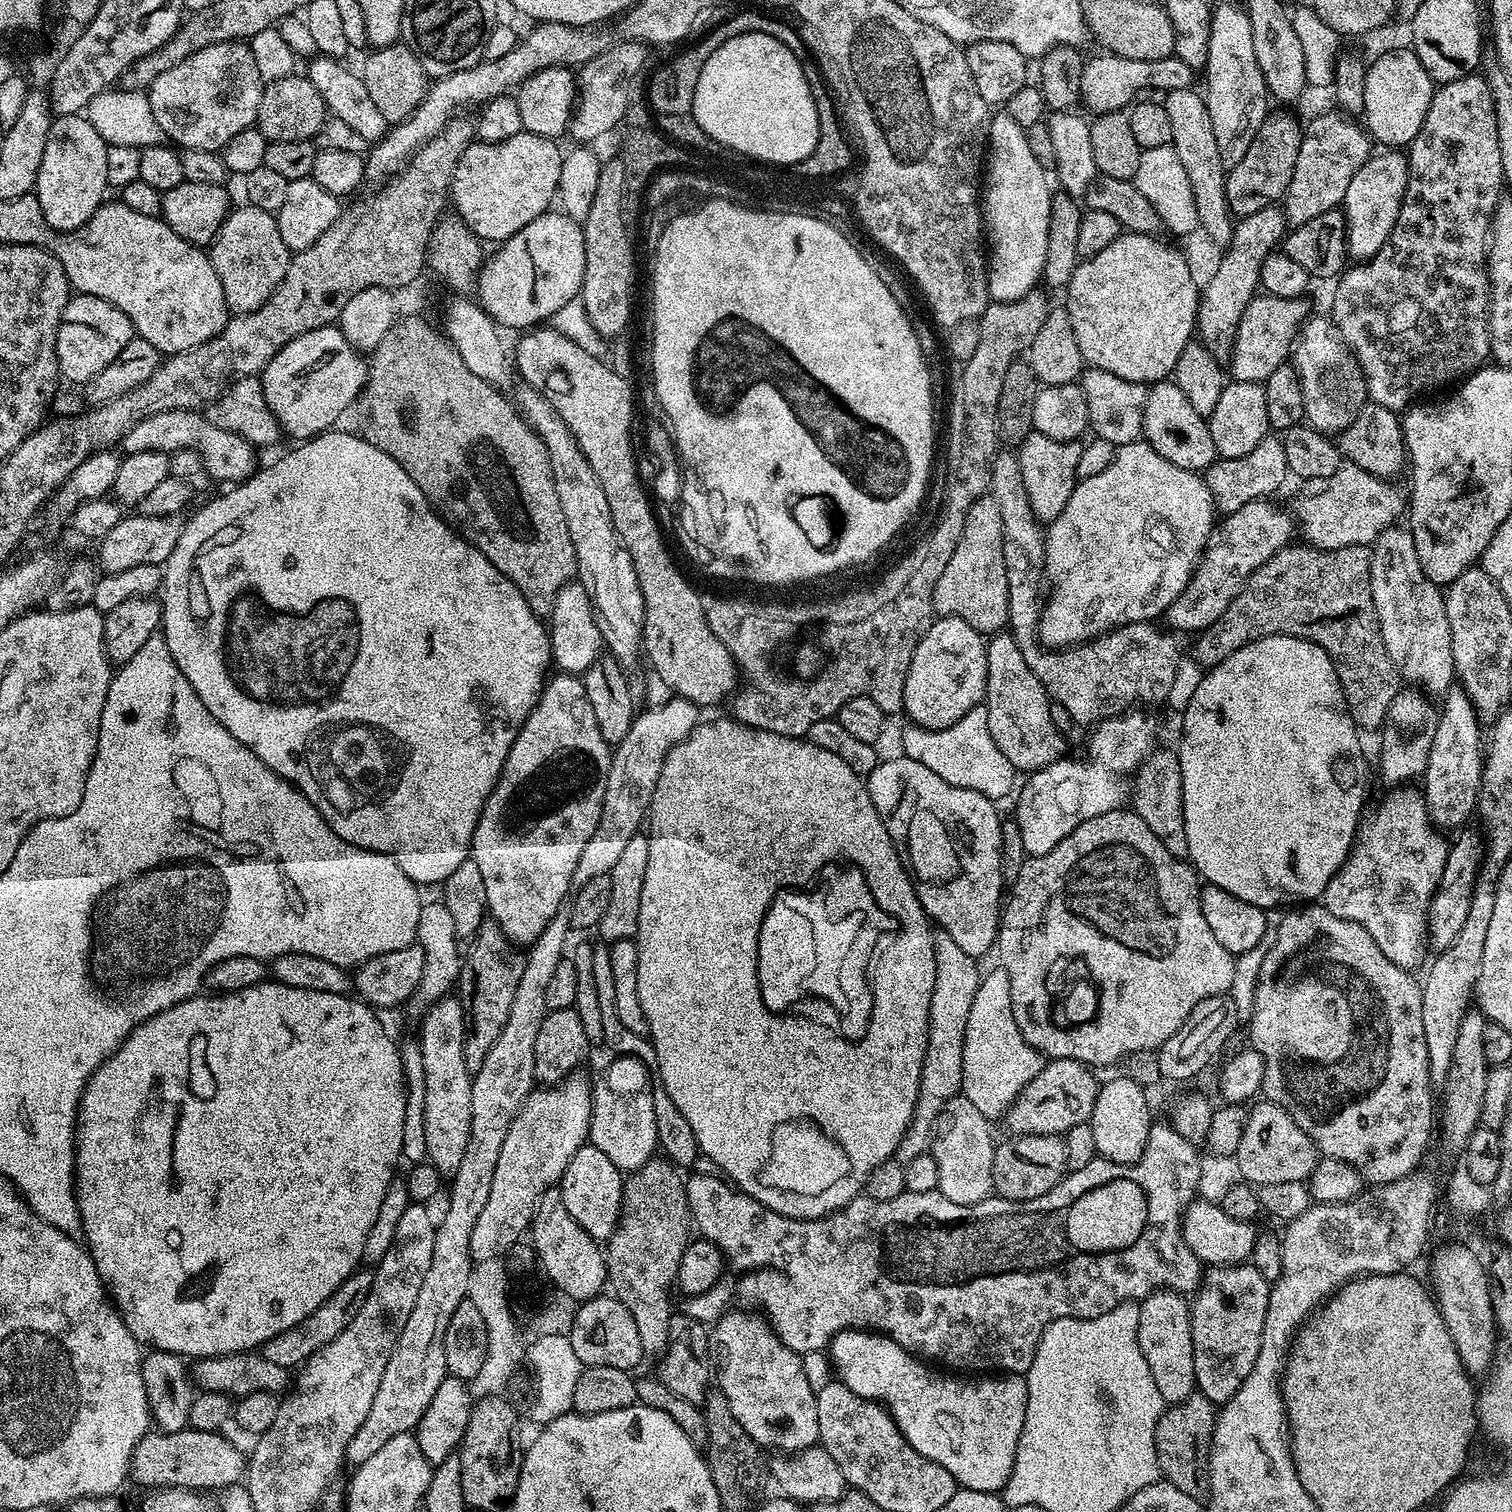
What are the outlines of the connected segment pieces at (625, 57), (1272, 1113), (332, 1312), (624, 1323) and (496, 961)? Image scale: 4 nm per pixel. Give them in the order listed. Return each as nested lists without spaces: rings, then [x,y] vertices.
[[[635,40],[616,42],[616,45],[605,47],[601,56],[586,62],[578,72],[578,99],[574,105],[574,115],[570,121],[570,136],[576,140],[596,140],[607,134],[611,128],[620,124],[620,119],[628,112],[628,103],[632,100],[632,87],[644,68],[644,59],[649,49],[645,45],[637,44]]]
[[[1261,1099],[1259,1103],[1253,1103],[1247,1109],[1247,1120],[1234,1155],[1243,1179],[1253,1186],[1307,1181],[1318,1159],[1312,1140],[1297,1126],[1294,1118],[1290,1118],[1290,1114],[1282,1110],[1282,1106],[1271,1104],[1265,1099]]]
[[[371,1271],[353,1272],[346,1278],[346,1282],[342,1282],[342,1286],[338,1286],[338,1290],[334,1290],[334,1294],[330,1294],[330,1298],[326,1298],[326,1302],[322,1302],[322,1306],[318,1306],[318,1310],[314,1310],[314,1314],[306,1314],[306,1318],[302,1318],[298,1326],[290,1326],[290,1330],[282,1330],[282,1334],[274,1334],[274,1338],[266,1341],[262,1345],[262,1355],[270,1358],[270,1362],[275,1362],[277,1366],[289,1370],[303,1364],[317,1349],[338,1338],[338,1334],[342,1334],[342,1330],[346,1330],[346,1326],[354,1322],[358,1310],[362,1310],[362,1302],[366,1302],[370,1294],[372,1278]]]
[[[601,1294],[593,1300],[583,1301],[577,1307],[576,1316],[567,1336],[581,1365],[590,1368],[614,1366],[618,1370],[628,1372],[639,1360],[645,1359],[642,1338],[638,1338],[638,1325],[635,1324],[634,1317],[612,1294]]]
[[[488,918],[470,941],[470,947],[462,960],[458,981],[458,999],[464,1007],[464,1041],[462,1058],[466,1058],[466,1070],[475,1074],[486,1062],[490,1046],[498,1042],[506,1018],[510,1018],[510,1002],[514,1002],[514,990],[518,990],[518,978],[522,978],[525,953],[509,940],[496,921]]]

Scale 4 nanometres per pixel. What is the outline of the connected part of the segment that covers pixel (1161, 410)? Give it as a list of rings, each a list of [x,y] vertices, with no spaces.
[[[1171,379],[1158,380],[1148,388],[1142,426],[1142,436],[1146,443],[1158,454],[1162,454],[1166,462],[1174,462],[1174,466],[1182,466],[1182,470],[1200,474],[1218,459],[1206,417],[1198,414],[1194,406],[1190,406],[1186,394],[1182,394],[1182,390],[1178,390]]]

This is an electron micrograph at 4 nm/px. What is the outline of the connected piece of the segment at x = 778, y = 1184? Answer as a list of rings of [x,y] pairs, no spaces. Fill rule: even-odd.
[[[725,718],[725,720],[712,720],[707,722],[701,722],[696,725],[696,728],[685,740],[678,742],[672,749],[668,751],[668,756],[664,759],[664,765],[662,766],[662,774],[658,774],[658,786],[654,790],[652,795],[652,807],[648,809],[646,817],[646,835],[648,837],[648,845],[650,846],[650,862],[646,862],[646,878],[642,882],[642,906],[638,910],[638,930],[634,937],[636,941],[636,949],[638,950],[638,1002],[642,1002],[642,1014],[646,1014],[646,1022],[648,1023],[648,1036],[652,1042],[652,1049],[656,1052],[658,1058],[658,1083],[664,1087],[666,1094],[670,1094],[670,1102],[674,1102],[674,1106],[678,1106],[678,1110],[682,1110],[682,1118],[686,1118],[686,1122],[690,1122],[690,1130],[694,1134],[696,1139],[696,1147],[708,1160],[713,1160],[718,1167],[721,1168],[719,1171],[723,1173],[725,1177],[739,1191],[744,1192],[750,1198],[754,1198],[758,1202],[762,1202],[762,1206],[766,1206],[770,1210],[774,1210],[778,1214],[783,1216],[789,1216],[790,1218],[798,1218],[799,1220],[813,1220],[819,1216],[826,1216],[830,1212],[837,1212],[840,1208],[845,1208],[850,1201],[855,1200],[857,1196],[861,1195],[863,1186],[868,1180],[868,1175],[874,1170],[874,1166],[878,1166],[882,1162],[893,1159],[896,1155],[896,1147],[898,1142],[902,1142],[902,1138],[906,1134],[906,1130],[912,1124],[912,1115],[914,1114],[914,1106],[916,1105],[916,1099],[918,1098],[918,1086],[920,1085],[920,1079],[922,1078],[922,1066],[924,1065],[924,1059],[926,1058],[926,1046],[928,1045],[928,1015],[930,1014],[930,994],[934,994],[934,950],[926,950],[922,954],[922,984],[918,984],[918,988],[908,988],[908,982],[906,982],[906,988],[902,988],[904,984],[898,984],[898,980],[894,982],[894,1004],[892,1004],[892,996],[890,992],[884,994],[884,1000],[876,997],[873,992],[876,990],[876,972],[879,971],[879,959],[882,955],[886,954],[891,947],[891,944],[895,943],[895,940],[899,939],[899,936],[904,933],[903,921],[896,913],[892,912],[892,909],[885,907],[880,904],[880,900],[876,898],[876,893],[872,888],[838,888],[836,892],[832,892],[832,896],[828,896],[828,902],[826,906],[820,906],[822,904],[822,892],[826,884],[822,886],[816,886],[814,890],[808,890],[802,894],[802,900],[798,898],[790,898],[786,902],[790,902],[790,908],[804,908],[802,912],[808,914],[808,924],[820,924],[818,928],[810,928],[810,930],[816,930],[814,936],[784,936],[780,944],[772,944],[772,952],[764,952],[760,946],[758,946],[758,936],[756,936],[756,924],[760,924],[760,908],[764,908],[764,904],[768,904],[768,896],[770,896],[770,886],[774,889],[774,880],[778,874],[780,874],[780,880],[786,872],[792,872],[794,870],[788,870],[788,868],[770,868],[770,866],[776,866],[776,864],[800,864],[800,866],[816,866],[816,864],[824,864],[824,860],[829,860],[831,857],[836,857],[837,854],[843,854],[844,856],[852,857],[852,860],[864,864],[866,868],[870,866],[884,866],[888,868],[886,870],[886,878],[898,878],[900,880],[900,890],[898,890],[898,898],[900,902],[904,902],[904,914],[910,916],[912,922],[918,922],[918,914],[916,914],[916,908],[924,908],[922,902],[918,898],[916,893],[916,886],[912,882],[912,877],[908,875],[908,870],[904,864],[900,861],[900,856],[896,852],[896,841],[892,839],[892,836],[886,830],[884,820],[878,814],[878,810],[874,806],[874,802],[870,798],[868,789],[865,781],[858,775],[854,774],[854,770],[850,770],[850,766],[846,766],[846,762],[842,762],[842,758],[837,758],[836,755],[830,754],[830,750],[822,750],[822,746],[814,746],[806,738],[797,738],[794,736],[783,736],[782,734],[774,734],[773,732],[767,732],[766,730],[758,730],[757,728],[751,728],[749,724],[740,724],[737,720],[731,718]],[[854,953],[864,962],[866,968],[854,968],[852,967],[852,958]],[[822,1002],[822,1024],[831,1024],[836,1027],[837,1024],[863,1024],[868,1023],[868,1029],[865,1032],[865,1036],[856,1043],[852,1043],[849,1040],[844,1039],[843,1041],[837,1041],[832,1043],[832,1047],[826,1050],[826,1054],[818,1054],[822,1058],[810,1058],[810,1036],[808,1040],[804,1040],[804,1036],[800,1036],[800,1028],[796,1028],[796,1024],[780,1024],[780,1020],[772,1020],[778,1018],[778,1016],[788,1016],[788,1014],[778,1014],[778,1010],[782,1012],[804,1012],[802,1008],[804,1006],[810,1006],[810,1004],[820,1004]]]

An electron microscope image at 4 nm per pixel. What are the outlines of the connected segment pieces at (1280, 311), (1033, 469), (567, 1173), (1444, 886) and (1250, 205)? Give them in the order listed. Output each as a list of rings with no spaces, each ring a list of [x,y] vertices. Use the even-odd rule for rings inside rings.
[[[1257,294],[1252,297],[1251,302],[1246,306],[1246,310],[1240,319],[1236,344],[1232,348],[1232,358],[1230,361],[1230,376],[1232,380],[1238,382],[1254,382],[1263,384],[1289,359],[1290,353],[1304,327],[1305,320],[1309,319],[1307,299],[1304,298],[1278,298],[1267,294]]]
[[[1035,430],[1028,432],[1024,441],[1018,445],[1022,482],[1026,484],[1026,498],[1030,498],[1030,506],[1037,520],[1050,522],[1058,518],[1066,502],[1070,502],[1070,494],[1076,489],[1078,483],[1076,467],[1080,449],[1081,445],[1075,440],[1046,438],[1046,434]]]
[[[587,1142],[577,1150],[574,1158],[566,1166],[559,1182],[560,1197],[570,1210],[570,1218],[590,1234],[597,1242],[606,1242],[614,1234],[616,1223],[620,1221],[620,1207],[624,1193],[625,1177],[619,1168],[602,1154],[593,1144]]]
[[[1464,826],[1455,833],[1456,841],[1453,839],[1448,846],[1448,857],[1446,866],[1442,870],[1442,878],[1436,886],[1436,893],[1432,901],[1428,903],[1428,931],[1426,933],[1427,943],[1433,944],[1436,952],[1441,952],[1458,936],[1458,930],[1462,930],[1462,922],[1466,922],[1466,913],[1470,910],[1470,898],[1474,890],[1476,875],[1480,869],[1480,862],[1484,858],[1484,842],[1479,831],[1476,832],[1472,826]]]
[[[1269,114],[1265,118],[1242,162],[1231,165],[1224,177],[1228,211],[1233,217],[1258,214],[1258,210],[1273,207],[1283,197],[1294,174],[1294,162],[1298,162],[1301,135],[1301,121],[1296,121],[1292,116]]]

